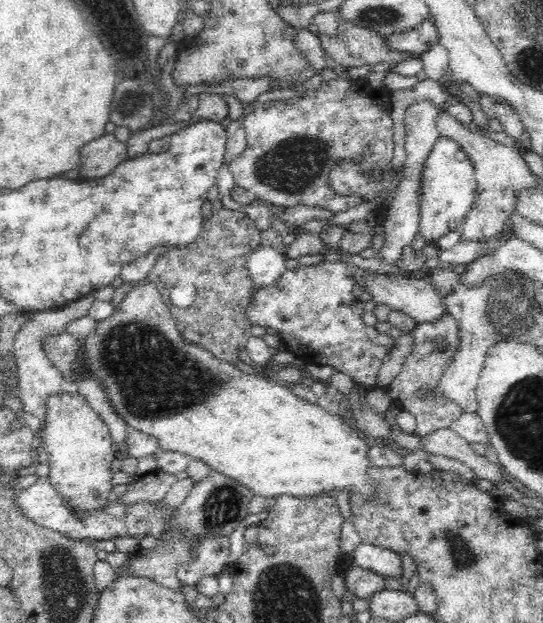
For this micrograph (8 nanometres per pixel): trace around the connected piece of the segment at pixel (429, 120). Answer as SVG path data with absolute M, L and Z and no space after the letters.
M429 101L413 104L405 114L403 123L406 127L404 148L406 159L402 168L402 178L398 182L397 192L394 192L393 200L389 204L384 216L382 228L384 229L384 243L377 254L383 262L389 266L397 265L402 259L404 249L413 242L415 234L419 232L420 202L422 192L422 175L425 168L425 160L440 137L435 120L443 111L443 108L435 107Z

